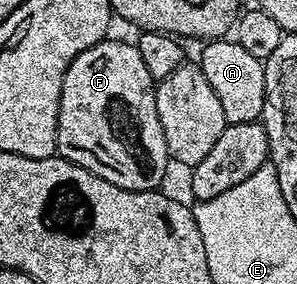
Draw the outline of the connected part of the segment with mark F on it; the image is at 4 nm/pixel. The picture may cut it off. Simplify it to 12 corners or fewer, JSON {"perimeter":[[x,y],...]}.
{"perimeter":[[104,40],[61,84],[58,157],[157,190],[157,82]]}

